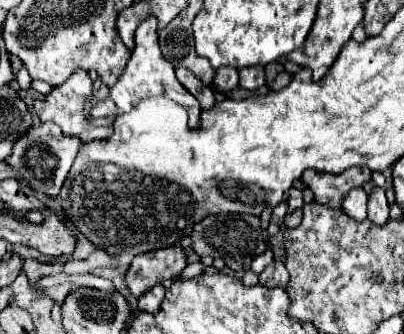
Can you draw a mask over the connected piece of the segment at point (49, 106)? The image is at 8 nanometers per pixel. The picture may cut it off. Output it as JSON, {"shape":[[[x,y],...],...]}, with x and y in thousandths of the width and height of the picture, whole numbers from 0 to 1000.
{"shape":[[[191,213],[156,254],[131,260],[131,272],[116,284],[111,302],[92,302],[87,308],[87,338],[97,344],[101,362],[141,368],[156,386],[161,404],[196,410],[200,422],[225,422],[225,404],[215,404],[220,362],[215,362],[215,344],[210,344],[210,308],[225,290],[225,260],[230,260],[230,243],[215,225],[215,213]]]}

